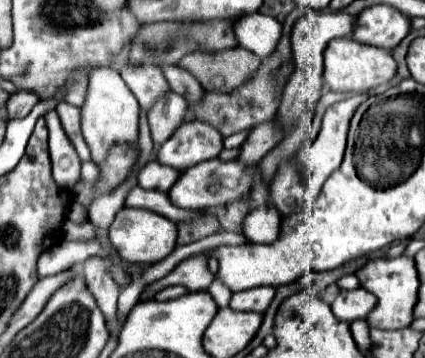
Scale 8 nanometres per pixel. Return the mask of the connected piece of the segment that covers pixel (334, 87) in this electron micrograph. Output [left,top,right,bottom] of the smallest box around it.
[323,37,397,93]

